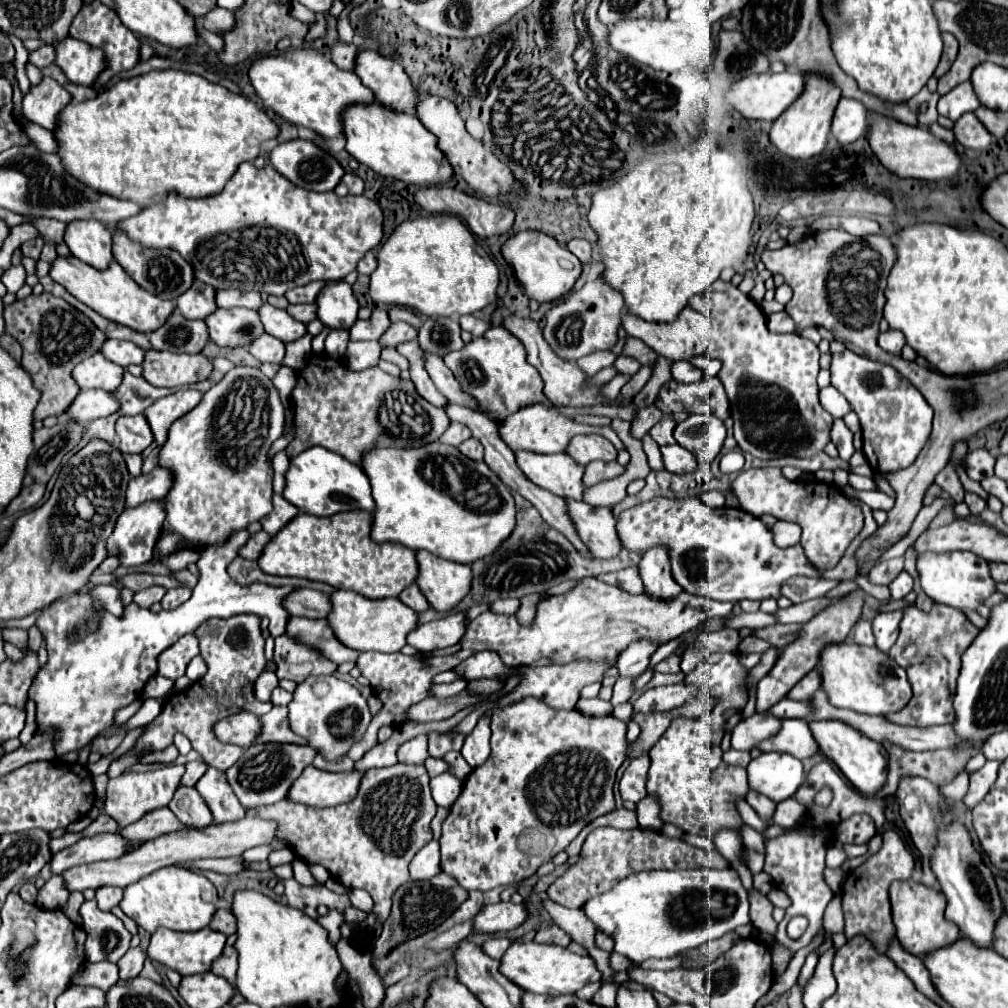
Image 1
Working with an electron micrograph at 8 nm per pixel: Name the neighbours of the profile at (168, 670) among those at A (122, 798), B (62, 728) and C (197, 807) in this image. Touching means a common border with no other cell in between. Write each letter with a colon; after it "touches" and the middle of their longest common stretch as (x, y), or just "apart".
A: apart
B: touches (167, 648)
C: apart

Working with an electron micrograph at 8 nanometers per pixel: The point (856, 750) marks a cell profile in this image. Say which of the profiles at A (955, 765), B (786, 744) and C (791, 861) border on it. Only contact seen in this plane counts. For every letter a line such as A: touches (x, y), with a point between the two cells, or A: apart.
A: touches (887, 768)
B: touches (813, 735)
C: touches (848, 781)

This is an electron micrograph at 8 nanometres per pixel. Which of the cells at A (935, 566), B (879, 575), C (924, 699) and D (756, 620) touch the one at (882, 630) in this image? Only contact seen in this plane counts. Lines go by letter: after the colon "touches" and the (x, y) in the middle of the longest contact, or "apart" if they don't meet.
A: apart
B: apart
C: touches (898, 631)
D: apart

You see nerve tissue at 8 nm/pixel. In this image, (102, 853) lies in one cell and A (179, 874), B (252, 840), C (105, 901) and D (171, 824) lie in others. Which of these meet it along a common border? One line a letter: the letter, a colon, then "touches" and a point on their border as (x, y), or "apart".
A: apart
B: touches (93, 862)
C: apart
D: touches (126, 838)

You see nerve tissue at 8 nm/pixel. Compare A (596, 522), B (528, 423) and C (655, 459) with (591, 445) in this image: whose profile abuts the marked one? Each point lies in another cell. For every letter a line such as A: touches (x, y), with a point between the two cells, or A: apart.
A: apart
B: touches (593, 433)
C: apart

